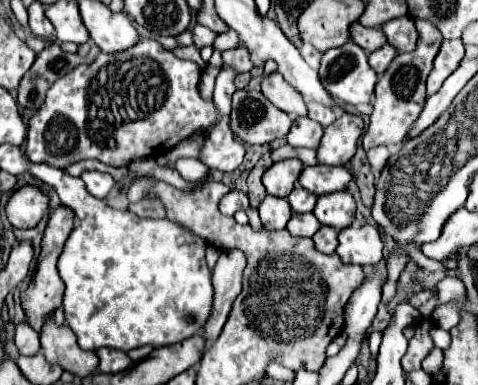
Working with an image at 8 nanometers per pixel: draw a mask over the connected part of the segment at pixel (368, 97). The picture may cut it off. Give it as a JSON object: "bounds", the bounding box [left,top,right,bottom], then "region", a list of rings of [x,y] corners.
{"bounds":[320,39,378,105],"region":[[[352,39],[344,43],[338,49],[328,49],[322,57],[320,63],[320,81],[328,89],[328,93],[334,99],[340,99],[350,105],[360,105],[360,103],[370,103],[374,95],[374,85],[378,81],[378,75],[374,69],[368,65],[368,57],[362,47],[358,47]]]}

